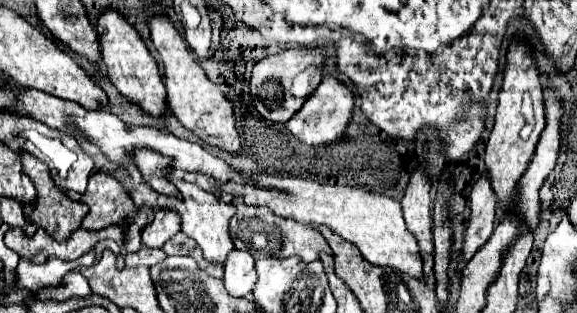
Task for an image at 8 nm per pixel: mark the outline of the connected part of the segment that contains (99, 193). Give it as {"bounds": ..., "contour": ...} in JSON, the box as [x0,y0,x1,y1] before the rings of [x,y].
{"bounds":[66,172,155,252],"contour":[[[93,172],[89,178],[87,192],[85,192],[85,194],[67,191],[66,195],[69,196],[71,200],[79,200],[79,202],[83,202],[83,204],[89,206],[89,214],[83,218],[83,224],[81,224],[83,228],[87,228],[87,230],[101,230],[101,228],[105,228],[105,226],[121,224],[123,220],[131,220],[129,228],[133,226],[133,234],[125,236],[125,248],[127,248],[127,252],[137,252],[137,250],[141,248],[141,230],[151,222],[155,210],[151,210],[149,206],[139,206],[139,208],[137,208],[137,206],[133,204],[131,196],[125,192],[125,188],[123,188],[113,176],[109,176],[109,174],[105,174],[105,172]]]}

